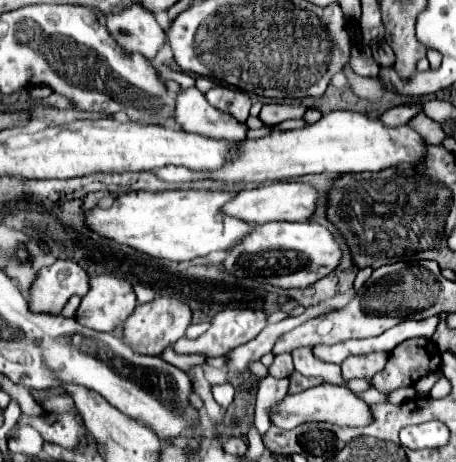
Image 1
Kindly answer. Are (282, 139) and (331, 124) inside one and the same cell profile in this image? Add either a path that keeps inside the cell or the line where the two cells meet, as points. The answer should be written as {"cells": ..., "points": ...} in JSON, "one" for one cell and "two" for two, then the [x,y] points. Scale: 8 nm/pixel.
{"cells":"one","points":[[312,136]]}

